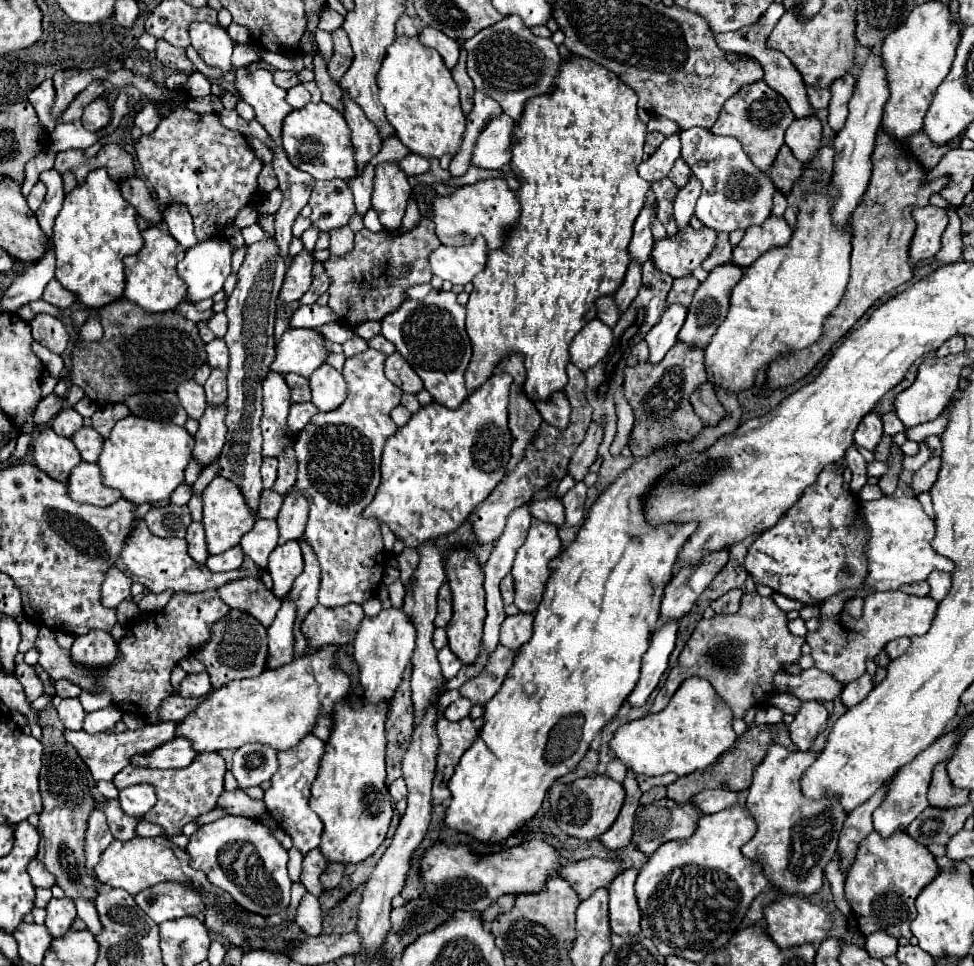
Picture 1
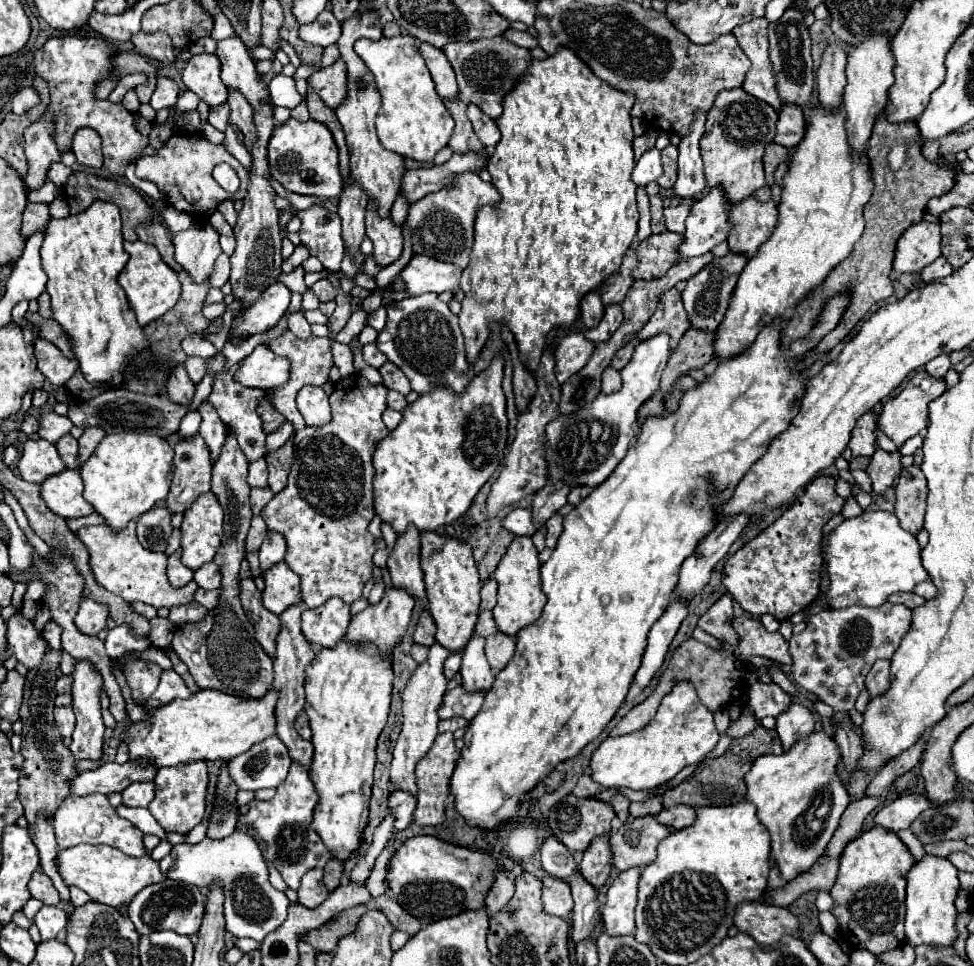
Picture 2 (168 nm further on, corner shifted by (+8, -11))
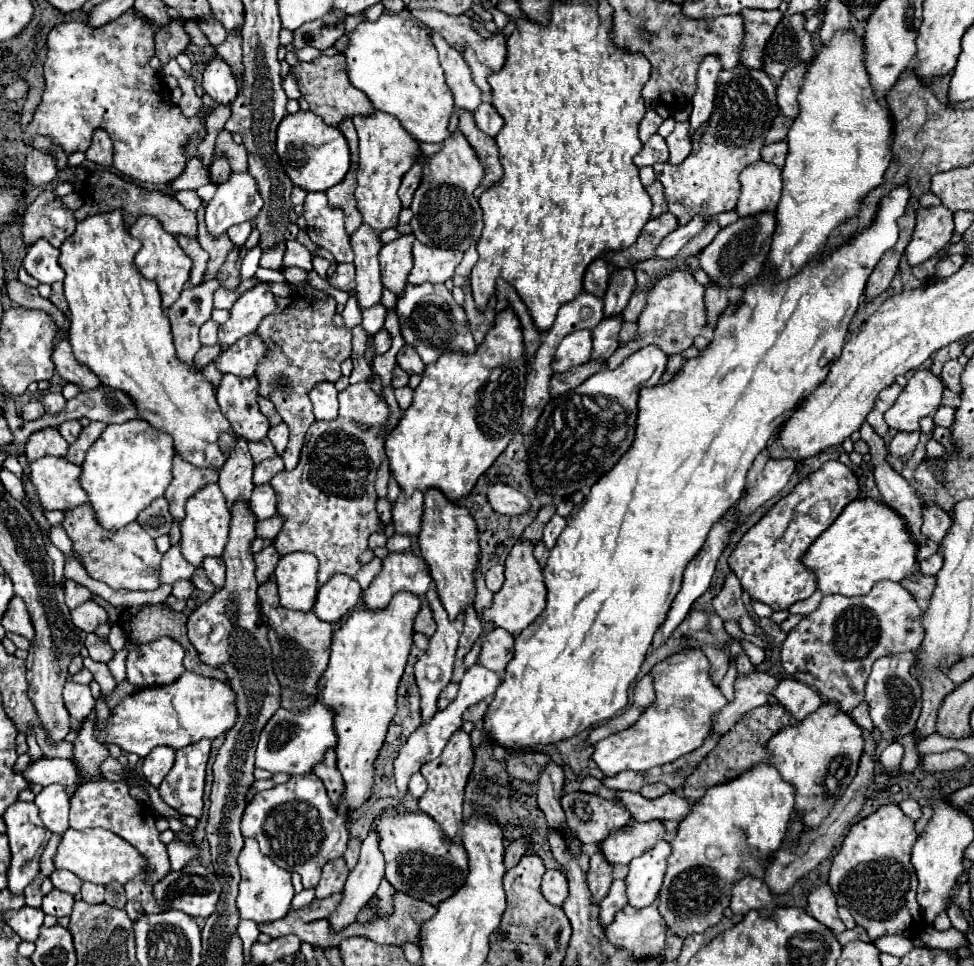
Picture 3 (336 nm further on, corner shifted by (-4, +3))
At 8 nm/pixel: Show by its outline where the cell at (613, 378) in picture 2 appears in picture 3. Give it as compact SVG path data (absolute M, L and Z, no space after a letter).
M672 272L670 276L664 276L654 290L648 294L648 306L638 318L638 334L634 336L632 342L620 346L606 362L610 370L618 368L630 354L636 350L656 344L662 346L666 354L680 354L686 348L692 346L694 338L700 334L700 330L706 326L706 314L704 314L704 286L694 280L692 274L688 272Z

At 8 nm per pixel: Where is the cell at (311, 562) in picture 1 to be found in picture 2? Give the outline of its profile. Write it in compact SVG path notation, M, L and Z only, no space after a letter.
M290 606L284 614L280 614L282 622L282 632L278 636L278 650L276 650L276 660L274 660L274 682L272 690L278 692L278 702L276 702L276 736L286 744L290 750L290 758L304 766L304 770L310 770L312 766L312 756L314 756L314 746L310 740L300 738L300 734L294 730L294 720L298 712L304 708L304 668L312 662L314 652L312 646L306 642L302 630L300 630L300 614L302 606Z

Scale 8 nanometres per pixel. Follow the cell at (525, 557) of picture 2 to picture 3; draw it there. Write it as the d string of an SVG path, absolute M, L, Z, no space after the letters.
M518 540L506 558L506 582L502 590L494 594L492 608L484 610L484 618L512 634L520 634L546 608L546 594L548 590L544 584L544 566L534 558L534 544L530 540Z

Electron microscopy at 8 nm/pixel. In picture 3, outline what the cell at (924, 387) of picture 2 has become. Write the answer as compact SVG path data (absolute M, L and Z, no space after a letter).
M918 370L908 378L902 394L890 410L886 410L886 424L900 432L920 430L920 420L924 416L934 416L944 396L944 382L930 370Z

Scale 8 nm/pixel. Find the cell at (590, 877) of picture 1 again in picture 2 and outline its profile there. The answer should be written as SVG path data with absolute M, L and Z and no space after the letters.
M546 876L542 878L542 906L544 912L558 916L558 918L570 918L574 902L570 894L570 886L564 880Z

